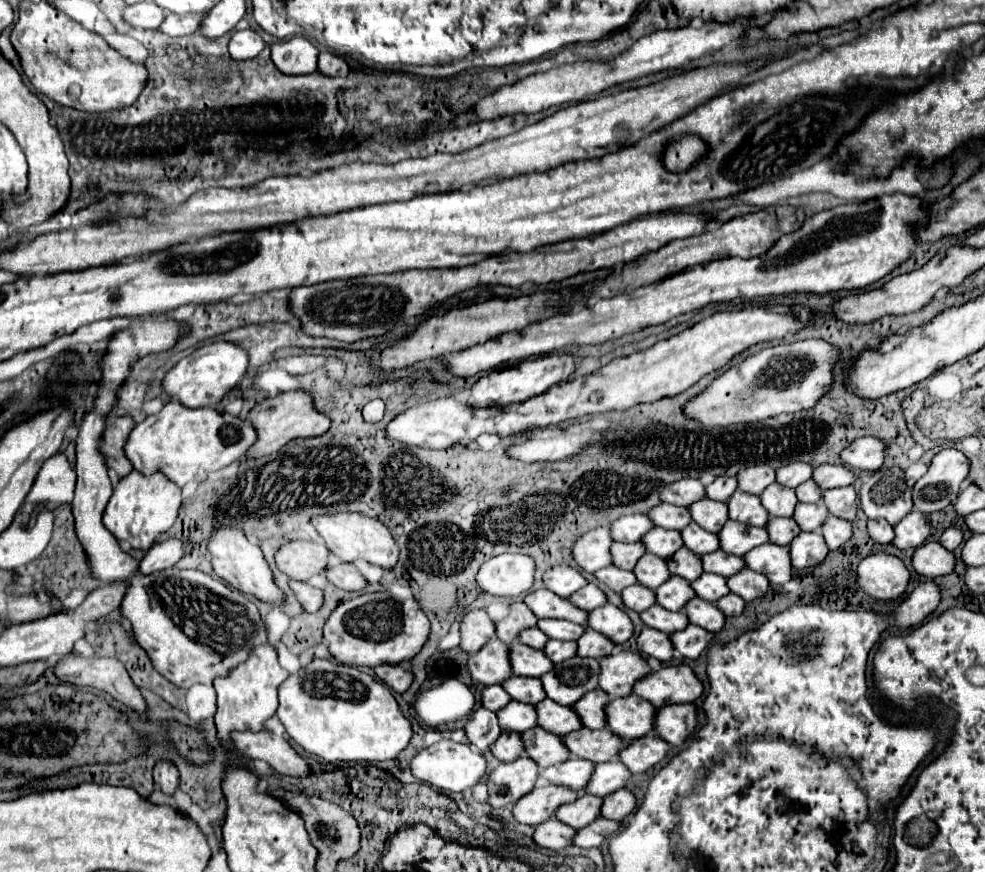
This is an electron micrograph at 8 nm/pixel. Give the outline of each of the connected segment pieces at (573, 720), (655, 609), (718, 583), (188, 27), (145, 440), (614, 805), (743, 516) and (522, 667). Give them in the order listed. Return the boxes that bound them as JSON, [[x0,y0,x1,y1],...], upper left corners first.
[[537,700,581,736],[639,604,687,634],[689,574,727,602],[157,14,203,36],[125,400,255,486],[601,790,635,822],[727,490,769,526],[509,642,553,678]]

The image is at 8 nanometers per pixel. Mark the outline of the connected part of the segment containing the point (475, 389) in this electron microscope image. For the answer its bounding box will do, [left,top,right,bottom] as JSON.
[467,356,575,408]

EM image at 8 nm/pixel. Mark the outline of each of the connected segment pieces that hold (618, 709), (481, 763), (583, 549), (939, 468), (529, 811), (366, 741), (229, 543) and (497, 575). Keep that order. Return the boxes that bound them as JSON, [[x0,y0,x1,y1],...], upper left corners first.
[[605,696,655,740],[411,740,485,792],[571,528,613,572],[913,448,969,514],[513,786,577,826],[279,660,411,762],[207,528,283,602],[477,554,535,598]]

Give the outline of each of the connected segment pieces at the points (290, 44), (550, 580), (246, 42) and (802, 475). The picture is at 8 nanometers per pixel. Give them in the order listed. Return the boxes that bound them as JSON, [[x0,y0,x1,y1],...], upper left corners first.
[[271,36,319,76],[543,566,587,598],[229,30,265,60],[777,462,813,488]]

